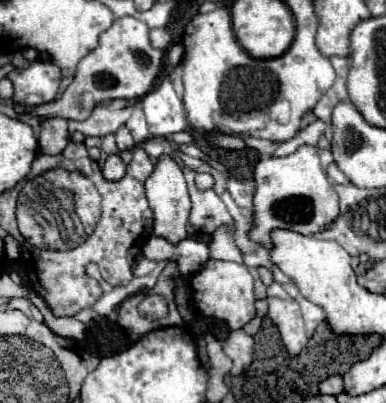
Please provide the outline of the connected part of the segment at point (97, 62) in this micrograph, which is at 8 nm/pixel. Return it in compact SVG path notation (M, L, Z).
M120 17L98 37L98 47L92 49L80 63L74 75L74 81L68 85L64 95L58 101L44 103L34 107L34 113L40 117L62 117L84 121L92 109L110 99L138 99L144 97L156 75L160 73L164 51L150 45L150 29L144 21L136 17Z

